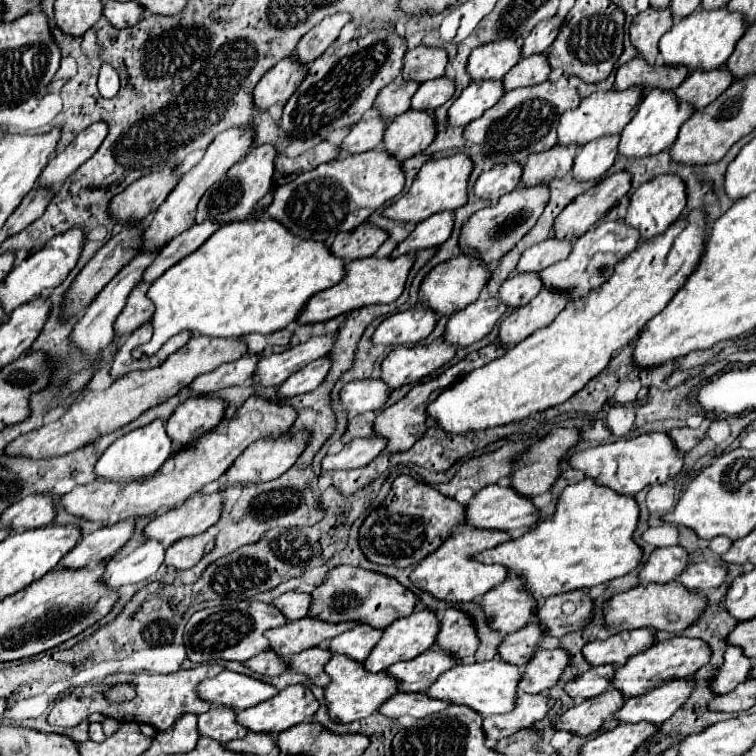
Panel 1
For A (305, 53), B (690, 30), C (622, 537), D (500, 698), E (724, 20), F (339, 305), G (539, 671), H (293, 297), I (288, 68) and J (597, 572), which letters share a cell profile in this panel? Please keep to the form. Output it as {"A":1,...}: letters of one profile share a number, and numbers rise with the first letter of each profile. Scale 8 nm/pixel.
{"A":1,"B":2,"C":3,"D":4,"E":2,"F":5,"G":6,"H":7,"I":8,"J":3}

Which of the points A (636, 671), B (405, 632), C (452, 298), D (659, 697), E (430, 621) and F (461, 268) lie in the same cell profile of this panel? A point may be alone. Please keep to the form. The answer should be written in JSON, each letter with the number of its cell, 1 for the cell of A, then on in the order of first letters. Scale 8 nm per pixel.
{"A":1,"B":2,"C":3,"D":4,"E":2,"F":3}

